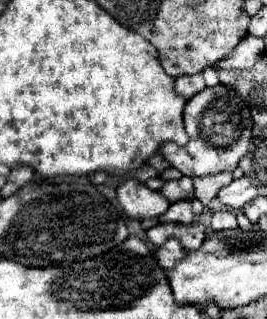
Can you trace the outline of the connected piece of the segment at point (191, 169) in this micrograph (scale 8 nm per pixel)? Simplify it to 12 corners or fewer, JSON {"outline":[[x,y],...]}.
{"outline":[[217,84],[187,102],[189,142],[161,146],[191,178],[233,172],[251,114]]}

